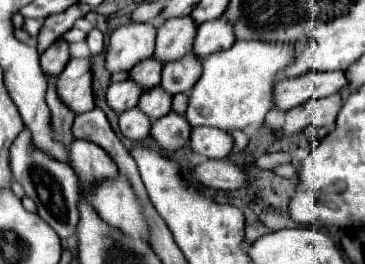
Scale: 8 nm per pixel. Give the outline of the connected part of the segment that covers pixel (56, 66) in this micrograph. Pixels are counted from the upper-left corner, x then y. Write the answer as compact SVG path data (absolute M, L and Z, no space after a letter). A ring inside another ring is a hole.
M57 39L43 55L41 55L41 69L45 75L59 75L67 61L71 59L69 55L69 43L65 39Z

